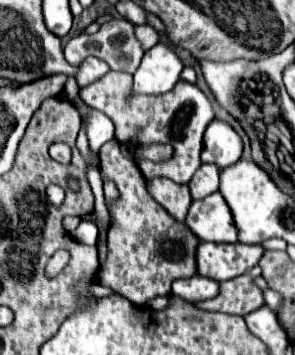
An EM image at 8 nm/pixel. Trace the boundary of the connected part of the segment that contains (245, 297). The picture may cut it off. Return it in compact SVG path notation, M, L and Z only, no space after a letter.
M249 273L223 281L217 297L195 303L195 307L203 311L221 311L221 313L231 313L231 315L241 315L241 317L261 309L263 305L265 305L263 291L255 285Z

